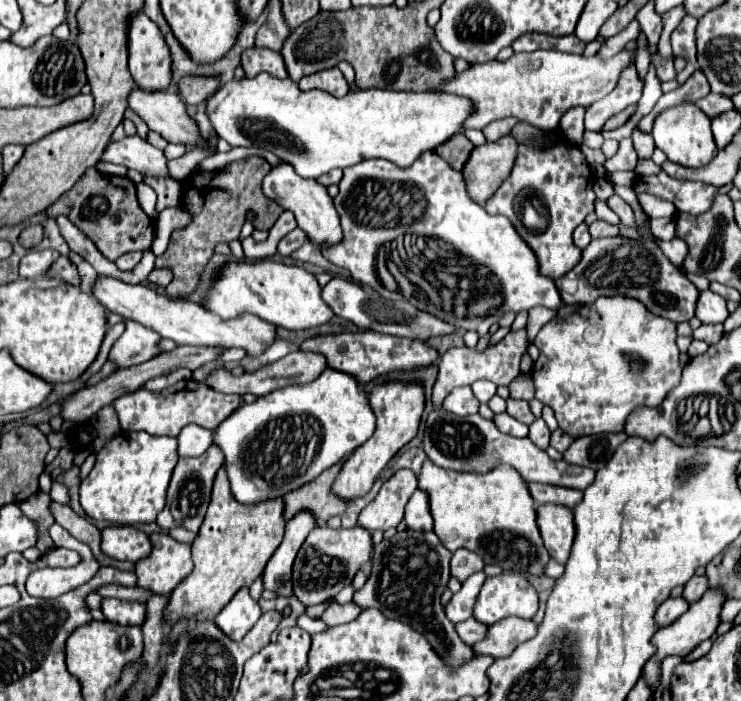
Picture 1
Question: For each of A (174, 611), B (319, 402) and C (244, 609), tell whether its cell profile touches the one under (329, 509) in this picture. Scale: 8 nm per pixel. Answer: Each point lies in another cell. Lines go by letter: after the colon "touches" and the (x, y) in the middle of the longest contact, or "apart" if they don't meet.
A: touches (284, 509)
B: touches (313, 479)
C: apart

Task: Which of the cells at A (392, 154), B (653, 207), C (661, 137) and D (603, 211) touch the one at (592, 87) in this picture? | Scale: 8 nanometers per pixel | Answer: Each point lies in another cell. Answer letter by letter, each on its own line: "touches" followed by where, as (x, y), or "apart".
A: touches (457, 95)
B: apart
C: apart
D: apart

